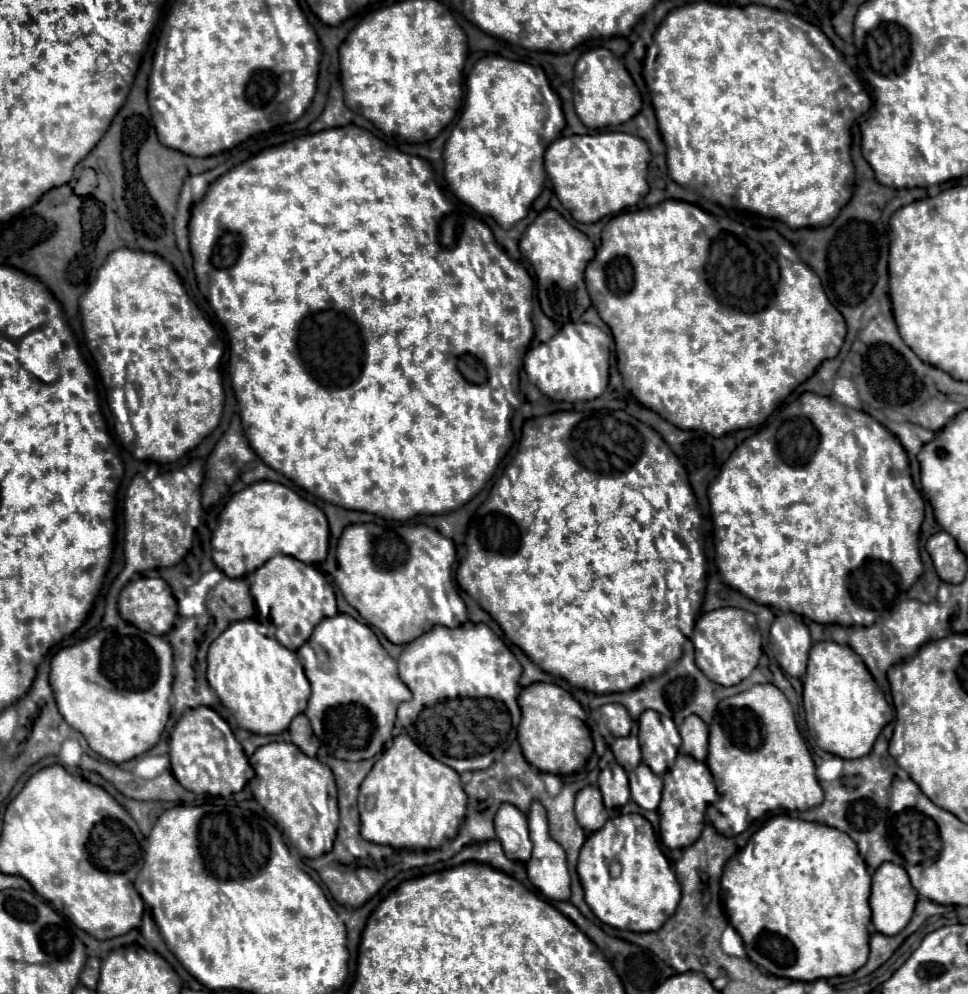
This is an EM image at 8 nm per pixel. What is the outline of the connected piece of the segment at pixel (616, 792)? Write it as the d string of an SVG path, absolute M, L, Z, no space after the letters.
M616 761L610 763L604 771L600 771L598 787L600 787L600 791L602 791L604 805L606 805L608 809L622 807L622 805L628 803L628 799L630 799L630 789L628 789L626 771L624 771L622 767L618 767Z

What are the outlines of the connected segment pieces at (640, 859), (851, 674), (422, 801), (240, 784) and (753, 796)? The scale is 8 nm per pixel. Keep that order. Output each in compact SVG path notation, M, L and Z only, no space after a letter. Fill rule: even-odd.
M628 813L614 819L608 819L606 825L594 833L588 835L578 861L578 877L584 887L584 899L592 913L606 925L616 929L626 929L634 933L646 933L646 931L658 931L662 923L674 915L678 901L680 901L680 883L660 851L660 845L656 841L654 829L648 819L644 819L640 813Z
M834 641L814 643L802 685L806 723L814 741L824 751L842 759L858 759L868 755L880 731L894 717L862 657L848 645L838 645Z
M398 735L394 737L392 745L374 763L368 777L362 781L358 809L362 821L360 833L366 841L392 845L394 849L436 849L444 839L454 839L454 835L458 833L458 827L466 811L466 793L462 789L460 775L452 767L438 763L432 755L422 751L408 735ZM368 795L376 797L376 807L372 811L364 807L364 799Z
M210 707L188 709L176 723L169 746L172 773L188 791L228 797L242 791L254 777L242 745L236 740L228 723Z
M754 685L748 691L742 691L734 697L720 701L718 707L720 709L716 709L714 721L710 725L710 753L706 759L706 765L712 771L716 791L718 791L718 801L708 806L706 815L718 833L722 833L726 837L736 836L750 825L750 821L758 819L760 815L764 815L768 811L794 811L794 809L804 811L804 809L810 809L810 807L816 807L822 803L824 793L816 779L814 761L808 753L806 743L802 741L802 737L798 733L792 707L778 687ZM726 723L734 723L734 741L724 729Z

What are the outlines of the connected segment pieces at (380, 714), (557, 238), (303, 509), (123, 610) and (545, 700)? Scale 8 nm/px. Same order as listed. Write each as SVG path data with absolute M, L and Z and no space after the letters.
M338 613L334 619L322 619L312 633L312 641L328 651L330 657L330 669L322 671L325 656L316 652L308 641L297 652L312 685L312 695L304 713L310 719L314 735L336 759L362 761L378 755L384 749L384 743L392 737L398 705L412 699L410 689L398 677L396 661L390 661L390 655L368 625L344 613Z
M544 209L536 221L526 229L526 233L520 239L520 251L524 259L532 265L536 273L536 285L538 285L538 299L542 305L542 311L558 325L562 327L564 323L570 321L580 321L582 313L590 307L590 297L584 285L584 269L590 259L594 259L594 243L574 225L570 225L556 209Z
M258 481L242 489L240 493L232 495L232 499L226 503L224 511L220 513L220 525L212 535L212 559L220 571L224 571L228 577L246 577L254 569L262 567L266 559L282 553L296 557L302 563L322 563L326 559L329 548L329 526L326 515L316 505L304 501L300 495L296 495L292 489L272 483L272 481Z
M140 577L120 591L118 611L140 631L166 635L176 619L176 599L164 579Z
M532 683L530 687L522 688L518 705L522 709L518 741L530 765L534 765L538 771L554 775L570 775L584 768L594 751L594 745L586 713L568 691L557 685Z

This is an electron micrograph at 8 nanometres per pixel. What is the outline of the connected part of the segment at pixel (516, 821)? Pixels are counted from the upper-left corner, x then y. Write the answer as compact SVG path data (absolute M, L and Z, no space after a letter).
M502 803L494 817L494 829L508 859L524 863L530 859L532 843L528 837L528 819L518 807Z

